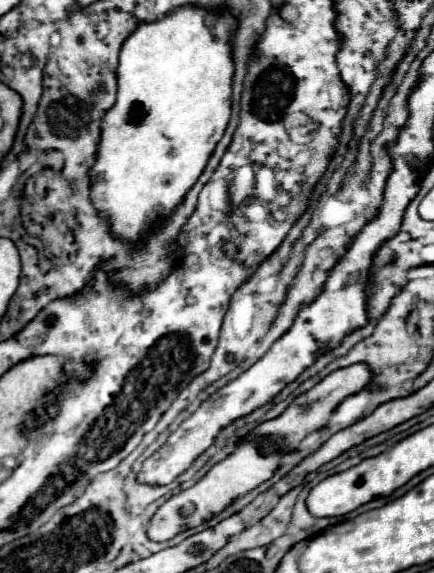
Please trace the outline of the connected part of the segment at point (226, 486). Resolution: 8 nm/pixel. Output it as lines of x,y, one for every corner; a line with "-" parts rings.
353,364
347,368
337,368
329,376
325,376
321,382
317,382
311,390
297,396
283,414
279,414
273,420
261,422
251,434
239,442
233,454
229,454
225,460
217,462
199,482
195,482
191,488
181,490
179,494
171,496
159,510
153,514
153,518
147,524
147,536
155,542
163,542
173,538
175,534
195,528
201,522
213,518
219,514
225,506
229,506
235,498
247,494
249,490
257,488
261,482
269,480
273,472
279,468
279,460
283,454
291,452
307,434
323,428
337,408
341,400
347,396
361,392
371,380
371,370
365,364

